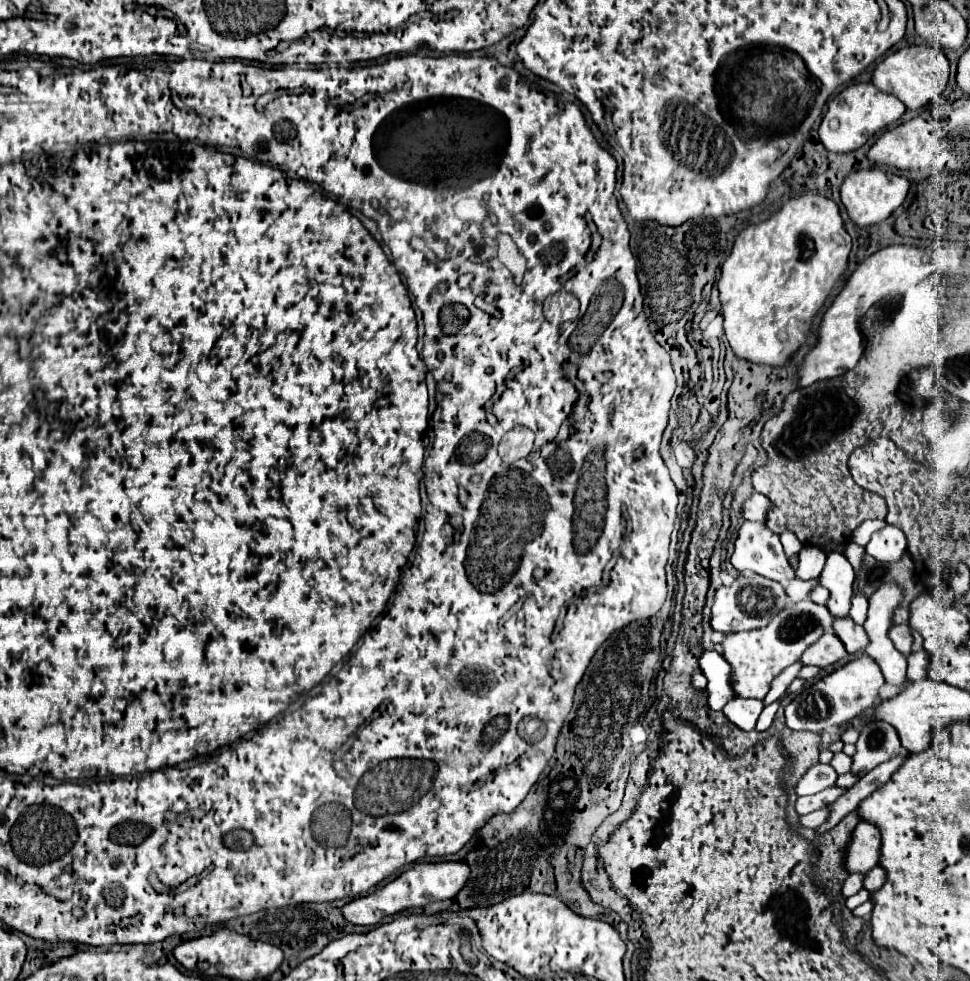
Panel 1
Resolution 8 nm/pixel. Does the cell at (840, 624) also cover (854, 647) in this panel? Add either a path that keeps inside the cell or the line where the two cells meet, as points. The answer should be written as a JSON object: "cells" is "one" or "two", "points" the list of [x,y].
{"cells":"one","points":[[849,636]]}

